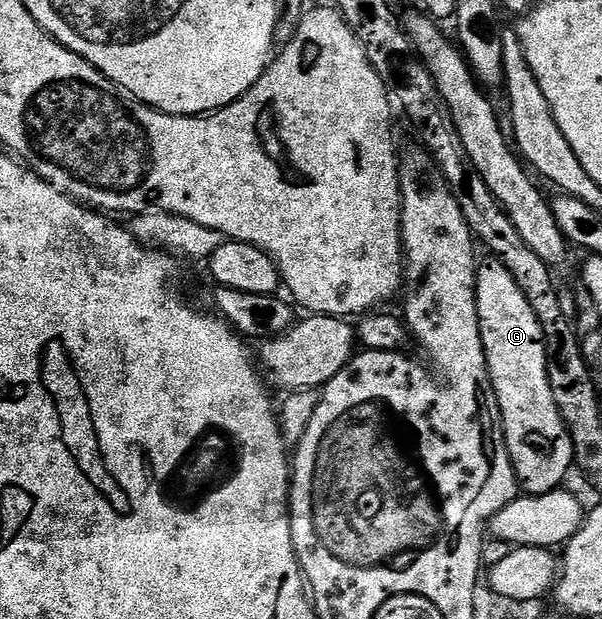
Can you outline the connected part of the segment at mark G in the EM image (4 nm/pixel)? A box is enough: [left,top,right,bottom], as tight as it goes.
[475,259,575,497]

